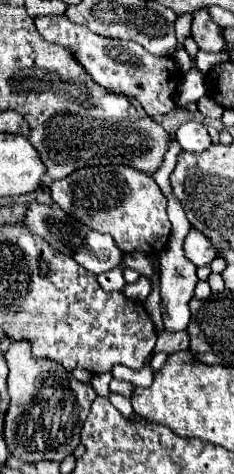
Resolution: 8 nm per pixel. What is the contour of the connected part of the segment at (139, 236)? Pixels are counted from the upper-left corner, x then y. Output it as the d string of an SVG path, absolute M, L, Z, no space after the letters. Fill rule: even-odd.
M90 166L90 168L80 168L76 172L68 174L62 180L54 180L50 184L50 194L52 194L54 204L58 204L68 216L76 218L78 222L86 224L92 230L110 234L114 238L116 246L120 250L124 250L124 254L136 252L136 248L138 248L140 252L146 252L148 256L156 256L168 244L170 222L168 222L168 214L166 214L164 194L156 186L154 178L140 172L140 170L134 170L130 166Z

